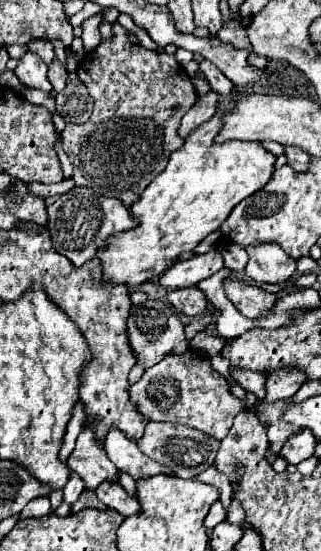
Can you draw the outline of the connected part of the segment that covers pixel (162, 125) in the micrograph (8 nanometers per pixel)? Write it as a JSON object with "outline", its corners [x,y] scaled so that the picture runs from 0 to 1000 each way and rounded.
{"outline":[[[352,42],[346,71],[321,71],[302,89],[265,96],[259,111],[240,122],[240,136],[265,151],[277,172],[296,180],[296,194],[271,223],[209,223],[202,238],[190,241],[196,270],[234,303],[221,325],[234,328],[234,336],[277,339],[321,358],[377,361],[389,376],[408,376],[408,368],[445,350],[470,325],[514,307],[526,281],[570,263],[551,234],[564,212],[614,183],[607,158],[576,125],[551,114],[545,100],[464,93],[439,82],[408,78],[402,56],[371,42]]]}

